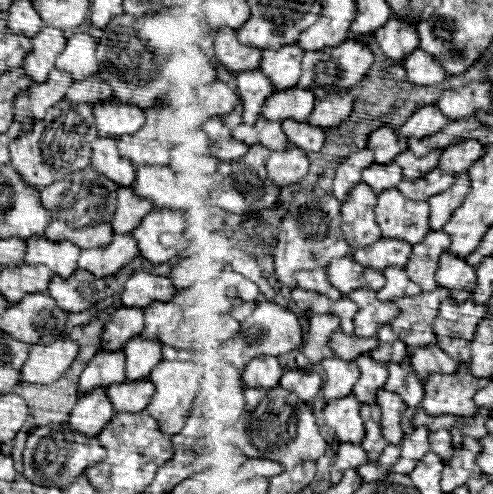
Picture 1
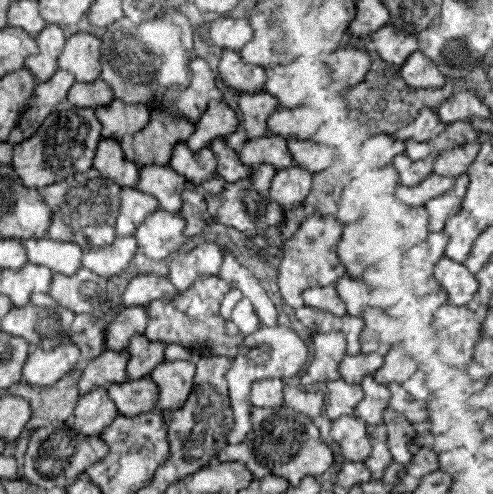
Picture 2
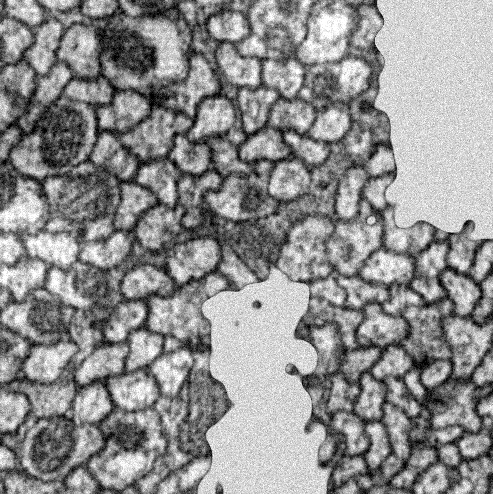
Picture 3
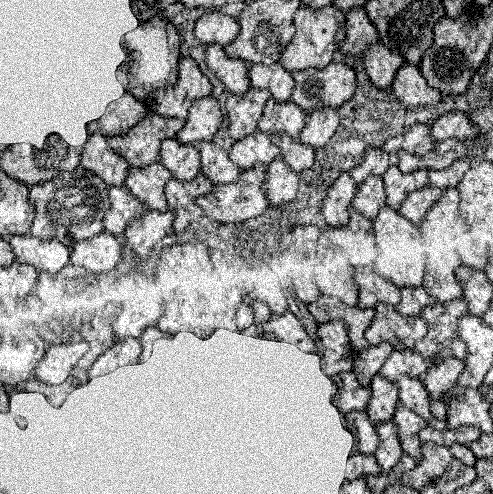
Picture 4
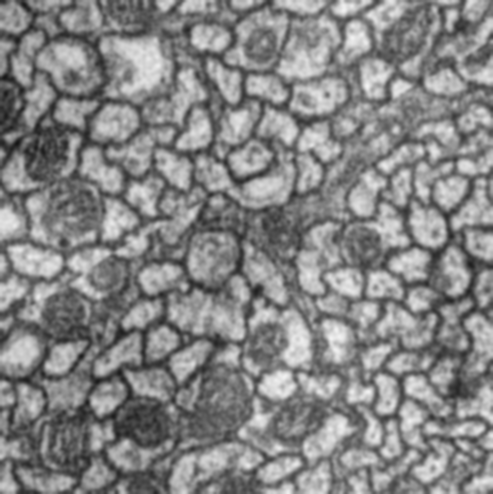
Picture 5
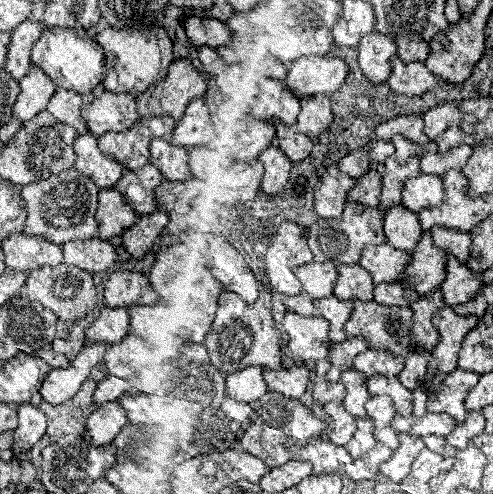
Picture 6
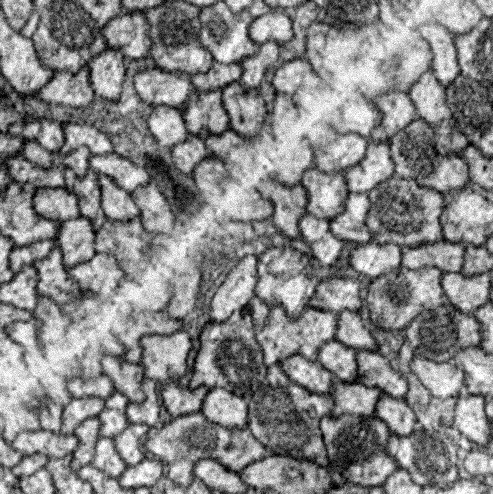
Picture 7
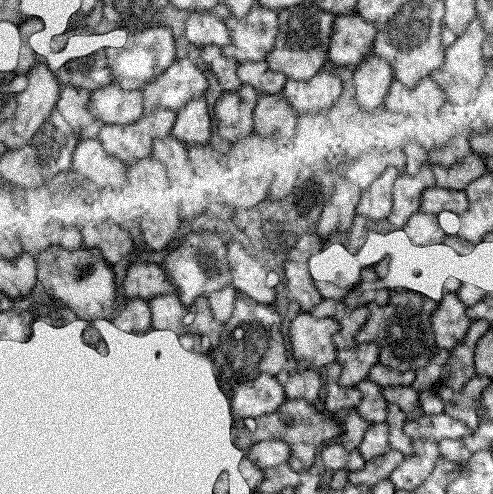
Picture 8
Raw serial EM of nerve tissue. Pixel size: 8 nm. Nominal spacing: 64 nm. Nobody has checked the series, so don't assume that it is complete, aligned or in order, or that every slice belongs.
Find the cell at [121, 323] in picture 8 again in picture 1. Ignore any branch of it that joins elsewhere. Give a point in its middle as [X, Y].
[128, 323]

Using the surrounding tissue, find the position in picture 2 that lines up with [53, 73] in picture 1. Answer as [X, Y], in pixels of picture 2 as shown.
[55, 72]

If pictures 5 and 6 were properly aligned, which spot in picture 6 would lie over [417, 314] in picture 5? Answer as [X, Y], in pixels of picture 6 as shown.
[385, 310]

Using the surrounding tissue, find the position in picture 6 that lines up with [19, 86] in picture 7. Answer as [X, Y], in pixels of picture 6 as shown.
[463, 77]

